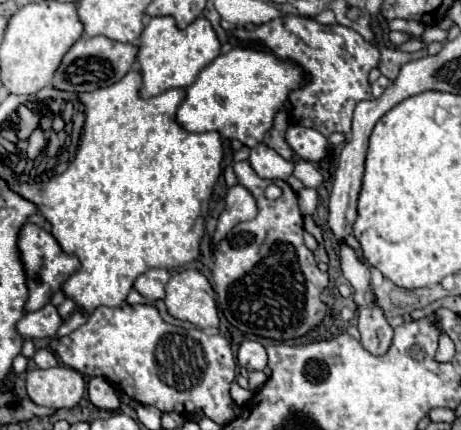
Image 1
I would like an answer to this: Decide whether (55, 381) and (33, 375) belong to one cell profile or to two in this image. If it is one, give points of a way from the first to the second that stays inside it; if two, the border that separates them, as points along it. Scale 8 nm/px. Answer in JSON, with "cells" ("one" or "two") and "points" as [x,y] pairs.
{"cells":"one","points":[[45,373]]}

